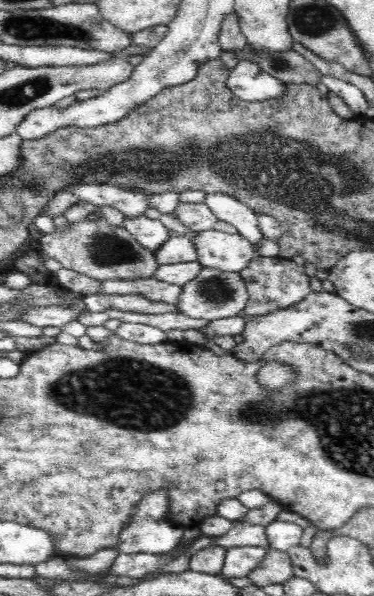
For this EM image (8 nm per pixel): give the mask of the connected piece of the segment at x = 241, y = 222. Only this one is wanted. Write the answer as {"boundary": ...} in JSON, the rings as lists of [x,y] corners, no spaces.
{"boundary":[[[224,193],[206,194],[204,202],[217,219],[237,228],[238,234],[251,243],[255,253],[264,237],[259,230],[258,215],[253,209]]]}

